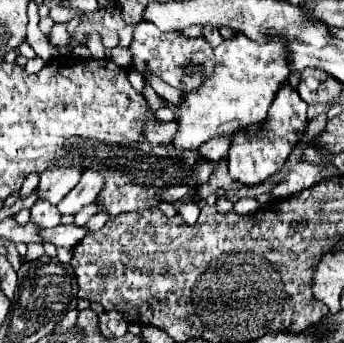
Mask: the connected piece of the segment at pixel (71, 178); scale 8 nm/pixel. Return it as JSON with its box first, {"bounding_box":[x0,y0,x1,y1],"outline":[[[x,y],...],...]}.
{"bounding_box":[40,166,82,204],"outline":[[[50,166],[40,174],[40,200],[48,200],[50,204],[58,204],[78,182],[82,176],[82,166]]]}

